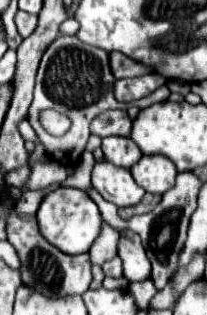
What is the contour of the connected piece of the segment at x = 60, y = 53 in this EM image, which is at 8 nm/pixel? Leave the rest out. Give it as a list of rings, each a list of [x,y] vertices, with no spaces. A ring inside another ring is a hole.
[[[59,36],[55,42],[51,42],[41,58],[39,72],[37,72],[37,82],[35,82],[35,94],[33,94],[33,104],[29,108],[29,124],[41,138],[43,146],[47,148],[49,158],[61,162],[63,166],[77,164],[81,158],[81,152],[85,150],[87,138],[89,138],[89,124],[95,116],[101,112],[113,110],[113,108],[123,108],[127,110],[131,104],[117,102],[113,96],[113,74],[109,70],[109,54],[101,48],[89,46],[81,42],[77,36]],[[45,108],[53,108],[65,116],[71,118],[71,128],[65,136],[57,138],[47,134],[41,124],[39,124],[39,112]]]

